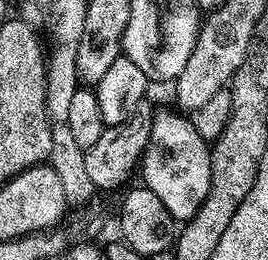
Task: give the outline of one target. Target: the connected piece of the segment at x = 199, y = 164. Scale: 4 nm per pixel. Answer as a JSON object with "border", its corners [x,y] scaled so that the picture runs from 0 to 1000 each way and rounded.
{"border":[[[649,427],[575,442],[560,550],[530,596],[522,677],[541,719],[612,773],[612,804],[642,819],[649,846],[690,850],[735,819],[776,754],[791,696],[787,569],[754,538],[746,512],[731,512],[720,469],[690,438]]]}

